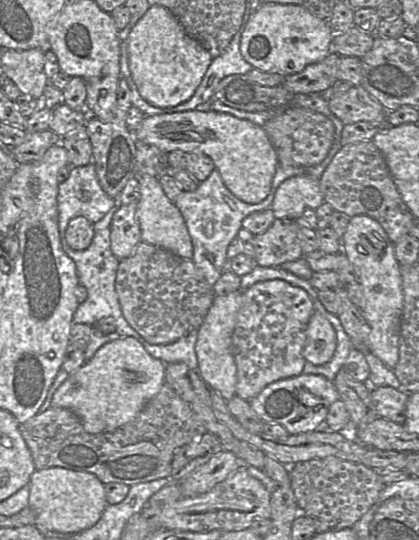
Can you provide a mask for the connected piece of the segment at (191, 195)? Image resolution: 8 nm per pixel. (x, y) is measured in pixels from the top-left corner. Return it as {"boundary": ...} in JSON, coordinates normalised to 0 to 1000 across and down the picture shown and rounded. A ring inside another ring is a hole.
{"boundary":[[[513,311],[489,335],[475,339],[465,354],[434,354],[415,374],[437,400],[456,439],[458,483],[482,502],[492,520],[506,531],[532,504],[547,496],[542,463],[578,424],[580,407],[604,394],[647,387],[659,357],[644,356],[635,369],[616,378],[585,376],[556,361],[537,341],[527,341],[527,328],[520,331],[520,319]]]}

